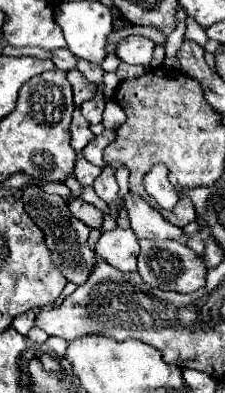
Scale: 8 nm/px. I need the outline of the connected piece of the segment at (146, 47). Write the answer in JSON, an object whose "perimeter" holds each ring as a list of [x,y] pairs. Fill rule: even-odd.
{"perimeter":[[[126,36],[118,42],[116,46],[116,56],[126,62],[126,64],[140,64],[140,66],[150,66],[152,62],[152,52],[154,52],[154,42],[144,36]]]}

